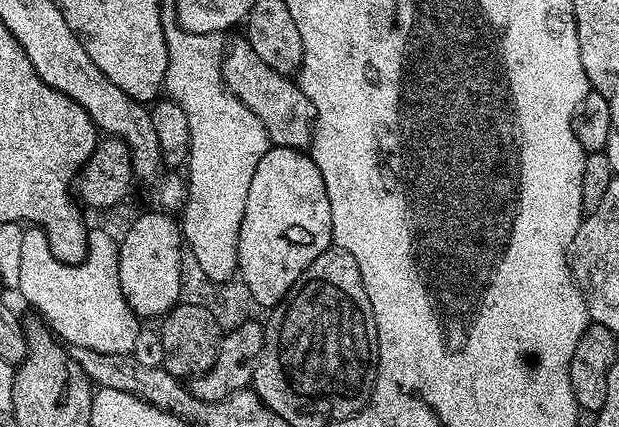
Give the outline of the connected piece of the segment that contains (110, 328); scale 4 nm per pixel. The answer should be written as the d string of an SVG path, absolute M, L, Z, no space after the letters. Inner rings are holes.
M36 225L23 230L23 246L19 256L19 285L16 290L40 316L46 327L57 336L62 344L70 348L95 349L95 353L130 354L137 343L137 331L133 328L135 314L124 299L119 283L118 240L105 231L89 231L89 251L81 263L61 263L53 258L47 245L45 232Z

